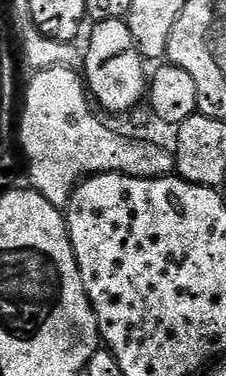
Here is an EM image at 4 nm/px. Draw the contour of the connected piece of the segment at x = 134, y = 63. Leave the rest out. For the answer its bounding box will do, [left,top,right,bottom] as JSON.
[82,19,148,113]

